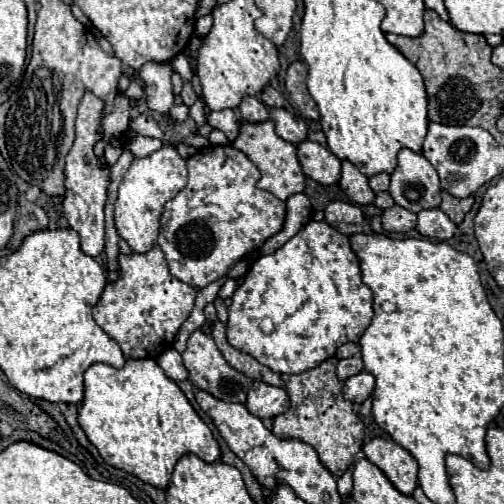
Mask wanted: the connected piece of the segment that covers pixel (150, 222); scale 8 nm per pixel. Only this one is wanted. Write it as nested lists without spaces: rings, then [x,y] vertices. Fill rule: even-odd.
[[[162,146],[160,150],[156,150],[154,154],[146,158],[132,160],[118,190],[114,216],[116,216],[118,234],[130,244],[134,252],[148,252],[148,248],[156,244],[162,208],[168,200],[172,200],[186,186],[186,180],[188,180],[186,160],[178,156],[176,148]]]

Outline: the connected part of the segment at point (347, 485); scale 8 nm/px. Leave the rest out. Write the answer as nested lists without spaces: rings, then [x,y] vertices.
[[[348,468],[348,470],[338,478],[338,492],[340,492],[340,496],[346,496],[346,494],[350,494],[350,490],[352,490],[352,470]]]

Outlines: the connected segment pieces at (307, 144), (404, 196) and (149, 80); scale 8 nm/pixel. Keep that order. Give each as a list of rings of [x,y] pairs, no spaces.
[[[304,140],[296,146],[298,162],[302,166],[302,172],[310,176],[312,180],[332,186],[340,178],[340,160],[324,146],[312,140]]]
[[[410,148],[398,152],[398,166],[390,174],[390,196],[410,212],[440,206],[440,180],[432,164]]]
[[[148,62],[140,68],[140,80],[144,84],[144,96],[150,110],[168,114],[174,104],[170,76],[172,68],[168,62]]]

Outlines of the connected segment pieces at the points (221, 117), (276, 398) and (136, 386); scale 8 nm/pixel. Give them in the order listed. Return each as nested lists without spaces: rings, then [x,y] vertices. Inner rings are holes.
[[[220,110],[220,112],[210,112],[208,114],[208,124],[222,130],[230,142],[238,136],[238,116],[232,110]]]
[[[256,380],[248,392],[246,408],[260,420],[272,420],[278,414],[284,414],[290,408],[290,400],[284,388],[276,388]]]
[[[128,358],[122,368],[92,364],[84,372],[84,402],[78,410],[78,424],[108,464],[132,472],[160,490],[170,484],[172,470],[184,454],[196,454],[206,462],[220,458],[212,430],[154,358]]]

